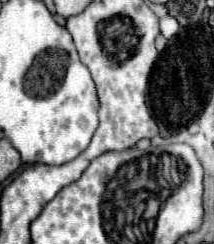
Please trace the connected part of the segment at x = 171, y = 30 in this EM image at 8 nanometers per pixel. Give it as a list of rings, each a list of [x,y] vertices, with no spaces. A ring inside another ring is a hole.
[[[174,16],[160,18],[160,34],[164,38],[172,38],[176,32],[178,32],[178,20],[174,20]]]

